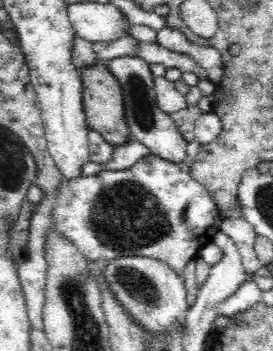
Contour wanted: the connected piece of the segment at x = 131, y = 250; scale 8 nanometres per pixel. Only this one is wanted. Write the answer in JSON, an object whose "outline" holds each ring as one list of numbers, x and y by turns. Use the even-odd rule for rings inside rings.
{"outline":[[187,142,185,157,179,163,149,154,121,171,101,170,93,176,66,180,61,193,44,197,30,217,27,261,18,266,19,281,26,299,28,318,33,329,44,333,44,286,46,281,45,233,52,225,77,246,88,262,104,262,144,255,166,263,181,273,198,251,220,230,222,220,207,189,193,181,189,165,201,144]]}

